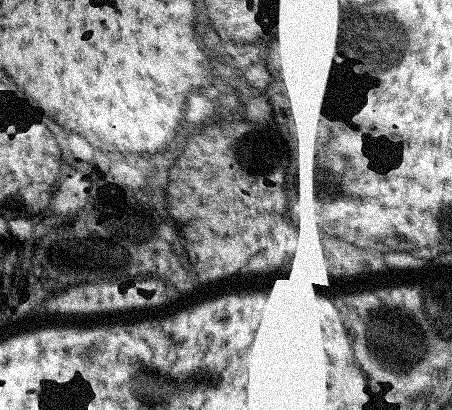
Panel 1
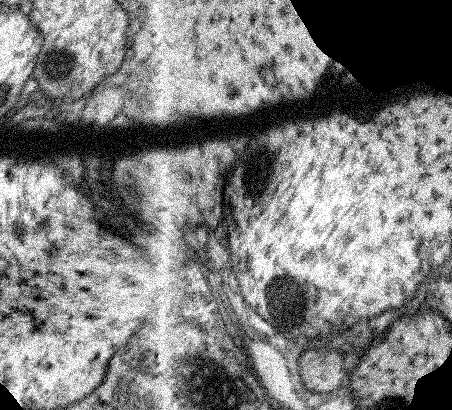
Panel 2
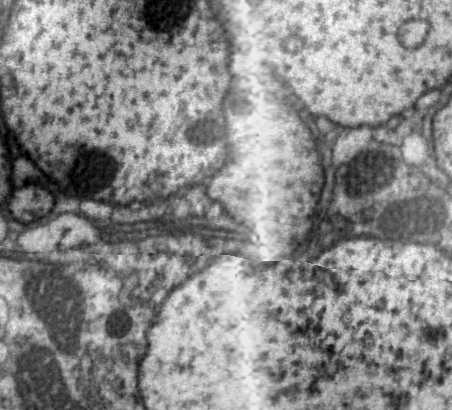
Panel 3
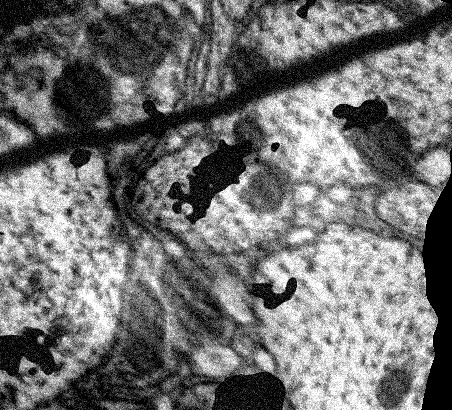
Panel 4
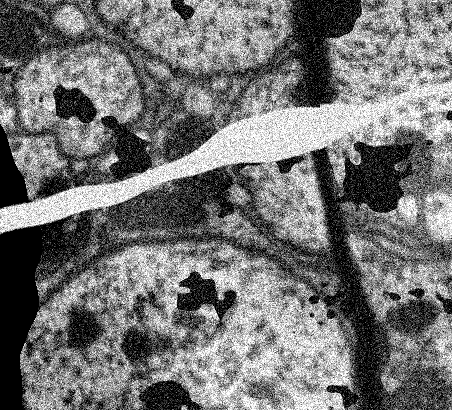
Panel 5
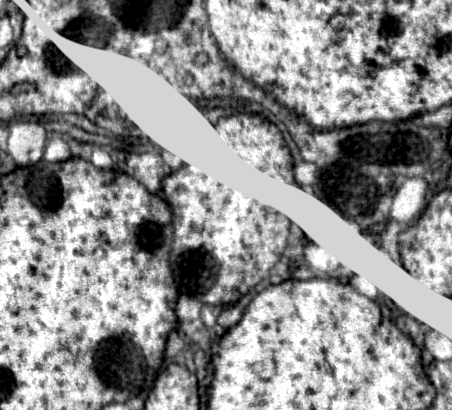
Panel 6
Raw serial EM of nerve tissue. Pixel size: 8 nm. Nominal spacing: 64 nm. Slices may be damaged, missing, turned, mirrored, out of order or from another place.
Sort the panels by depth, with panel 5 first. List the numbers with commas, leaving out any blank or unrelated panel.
5, 6, 1, 4, 2, 3

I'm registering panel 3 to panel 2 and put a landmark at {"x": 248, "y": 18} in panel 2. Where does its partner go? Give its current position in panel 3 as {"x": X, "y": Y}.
{"x": 339, "y": 19}

